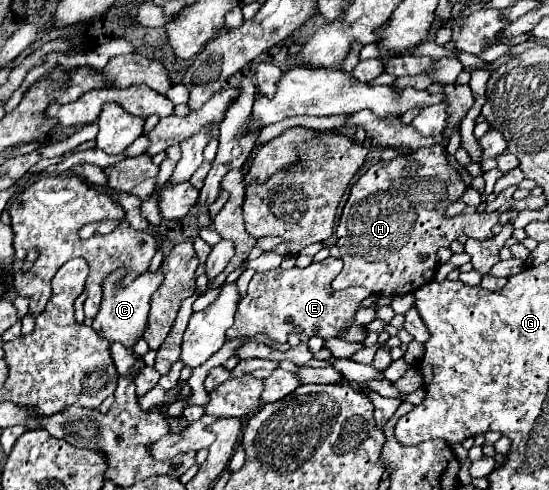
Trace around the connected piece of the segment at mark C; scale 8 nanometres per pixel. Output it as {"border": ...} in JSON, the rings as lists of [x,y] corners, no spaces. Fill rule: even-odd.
{"border":[[[116,270],[104,280],[104,298],[102,298],[102,304],[100,304],[100,312],[94,316],[92,328],[98,332],[98,336],[104,336],[108,342],[120,342],[128,350],[132,350],[136,340],[144,334],[146,316],[148,316],[148,310],[150,310],[150,296],[160,288],[164,276],[162,276],[160,270],[154,272],[154,274],[144,272],[130,286],[118,288],[118,282],[122,280],[122,276],[124,276],[124,270]]]}

